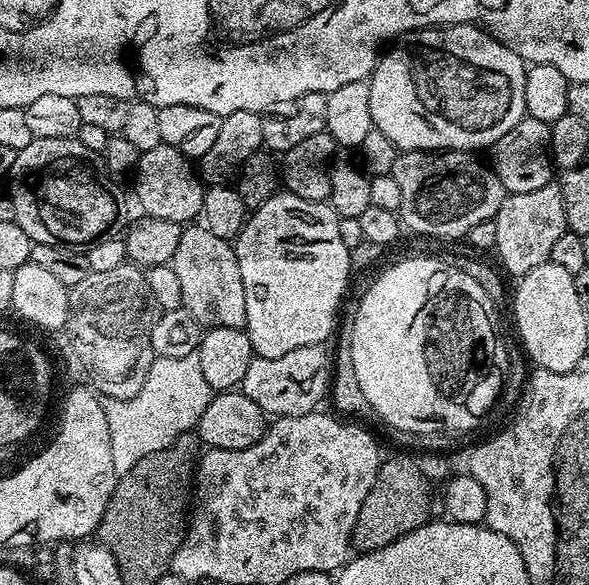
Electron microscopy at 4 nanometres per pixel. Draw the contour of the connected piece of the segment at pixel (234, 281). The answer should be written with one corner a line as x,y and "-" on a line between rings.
202,223
188,224
170,264
181,286
183,308
199,320
200,326
212,329
242,329
246,326
245,286
241,283
241,267
237,267
237,255
232,242
217,239
217,235
213,235
213,231
209,231

